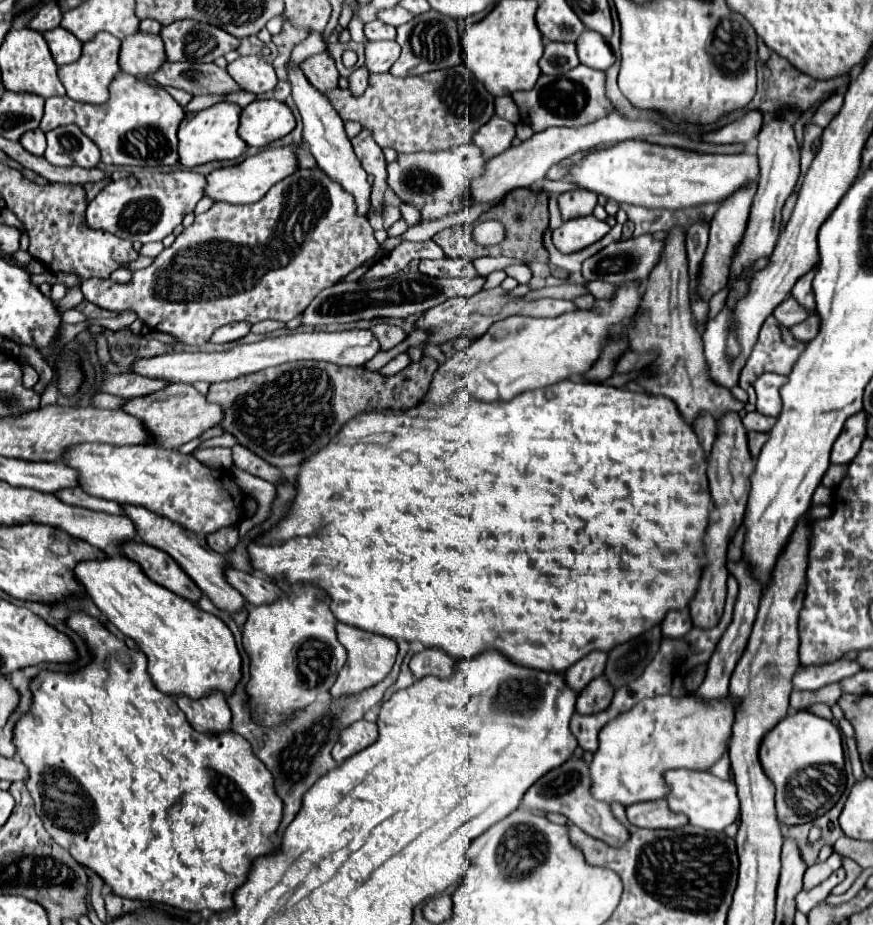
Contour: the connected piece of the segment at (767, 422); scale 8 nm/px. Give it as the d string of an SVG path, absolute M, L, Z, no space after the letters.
M753 411L753 413L747 413L743 417L743 425L747 427L747 431L769 431L773 425L775 425L775 417L767 417L767 415L761 415L759 411Z

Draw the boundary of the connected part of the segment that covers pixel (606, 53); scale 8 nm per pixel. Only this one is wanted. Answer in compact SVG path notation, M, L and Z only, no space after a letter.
M585 29L585 33L579 35L575 45L577 45L579 61L591 69L607 71L615 63L615 55L613 55L609 43L591 29Z

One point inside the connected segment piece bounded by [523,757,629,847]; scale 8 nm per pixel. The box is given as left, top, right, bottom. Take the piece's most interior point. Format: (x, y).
(566, 790)

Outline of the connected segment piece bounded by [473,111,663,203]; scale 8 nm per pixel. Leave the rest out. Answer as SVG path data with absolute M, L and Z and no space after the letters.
M611 111L607 117L595 121L595 125L585 125L583 129L559 129L559 127L545 129L543 133L535 133L531 139L523 141L521 145L509 147L501 155L493 157L487 163L485 175L479 177L479 181L473 181L473 201L487 203L487 201L501 199L511 189L531 187L533 183L537 183L545 177L545 173L549 171L551 165L563 161L565 157L569 157L577 151L593 149L599 143L619 143L625 139L645 137L645 135L653 135L653 133L663 133L663 129L659 125L655 125L653 121L629 121L629 119L621 117L617 111Z

